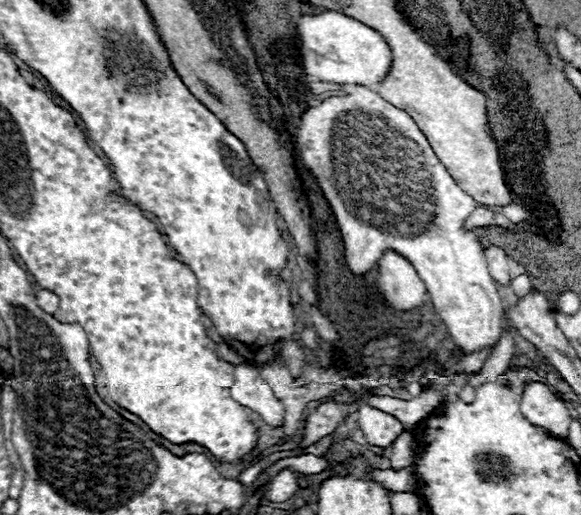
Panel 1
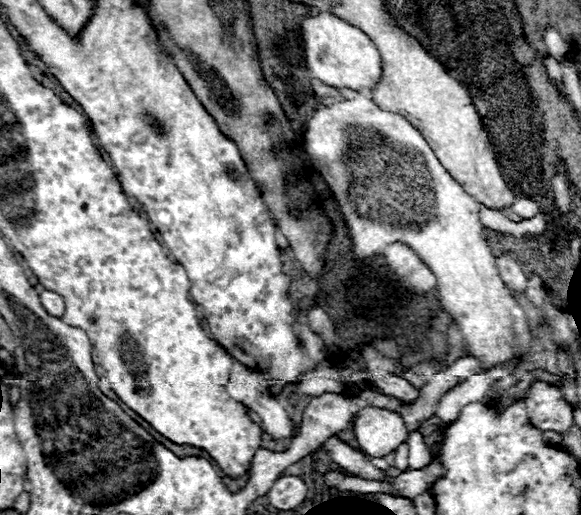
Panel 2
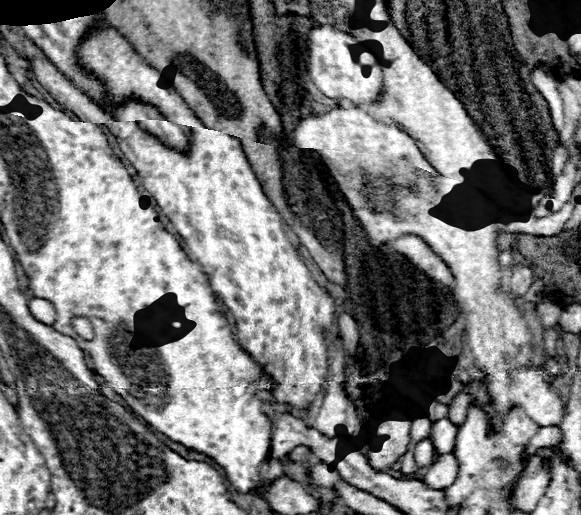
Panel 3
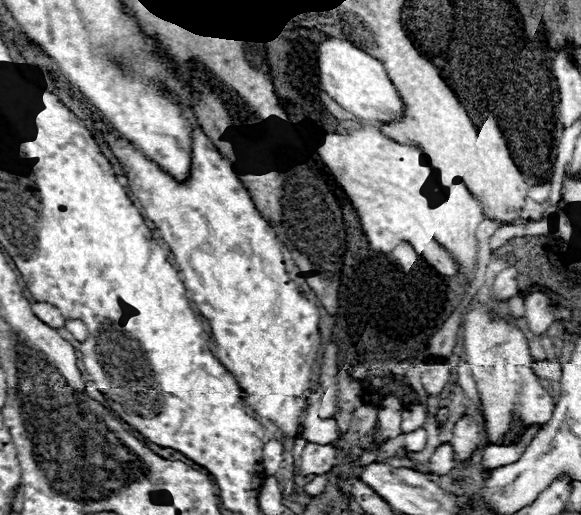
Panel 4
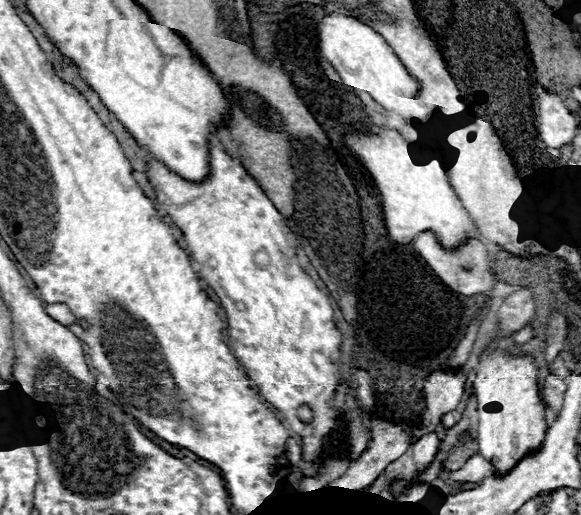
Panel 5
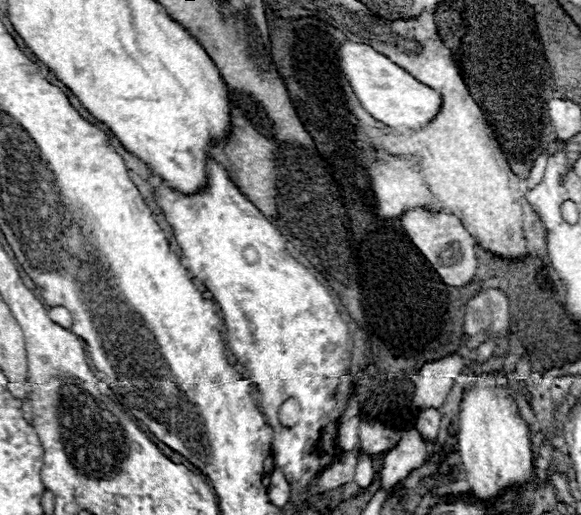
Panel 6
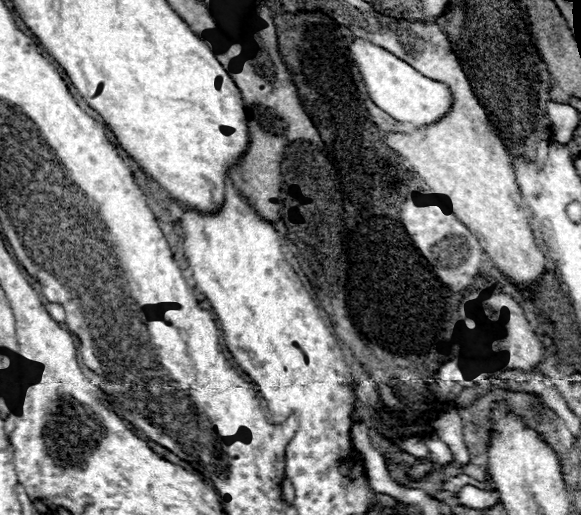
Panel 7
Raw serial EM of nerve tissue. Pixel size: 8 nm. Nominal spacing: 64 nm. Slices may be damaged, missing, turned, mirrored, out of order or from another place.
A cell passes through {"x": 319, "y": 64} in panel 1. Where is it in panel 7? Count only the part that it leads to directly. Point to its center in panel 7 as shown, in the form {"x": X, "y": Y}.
{"x": 395, "y": 87}

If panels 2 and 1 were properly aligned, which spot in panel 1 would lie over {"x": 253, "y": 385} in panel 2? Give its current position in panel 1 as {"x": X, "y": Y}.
{"x": 257, "y": 388}

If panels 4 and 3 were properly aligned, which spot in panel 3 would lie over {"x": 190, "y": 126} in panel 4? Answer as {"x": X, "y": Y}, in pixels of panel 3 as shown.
{"x": 179, "y": 116}

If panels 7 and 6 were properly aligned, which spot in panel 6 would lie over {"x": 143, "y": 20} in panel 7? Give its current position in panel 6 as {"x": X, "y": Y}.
{"x": 139, "y": 29}

